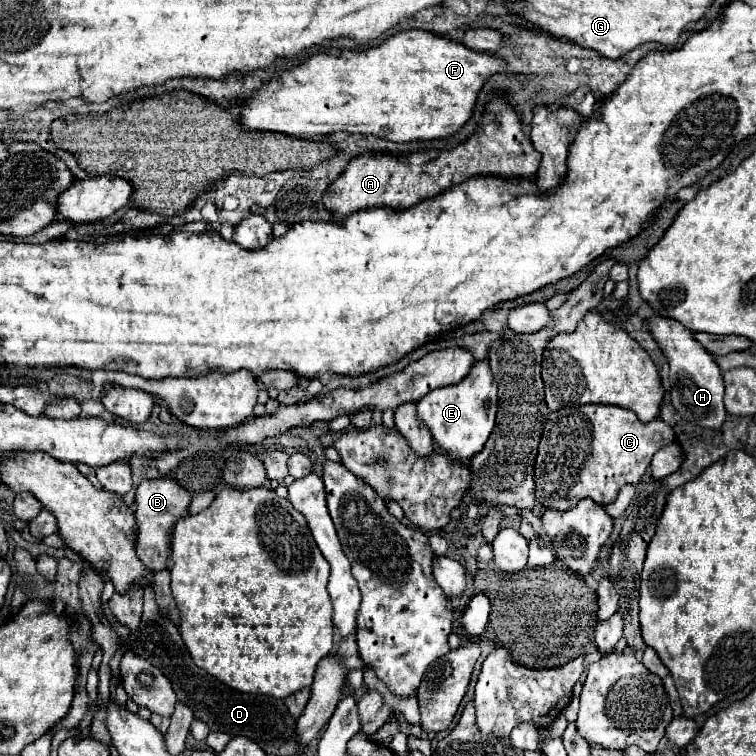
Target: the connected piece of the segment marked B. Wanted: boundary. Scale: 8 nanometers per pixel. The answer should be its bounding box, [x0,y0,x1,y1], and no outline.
[136,479,190,571]

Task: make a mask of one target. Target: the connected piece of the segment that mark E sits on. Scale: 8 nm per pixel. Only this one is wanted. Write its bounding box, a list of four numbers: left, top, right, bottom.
[416,361,496,461]

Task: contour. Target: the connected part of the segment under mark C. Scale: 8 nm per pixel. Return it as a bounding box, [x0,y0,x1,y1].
[534,405,676,511]

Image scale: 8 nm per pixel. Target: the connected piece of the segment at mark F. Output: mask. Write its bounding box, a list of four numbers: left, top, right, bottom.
[242,31,506,143]

